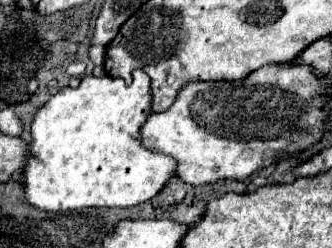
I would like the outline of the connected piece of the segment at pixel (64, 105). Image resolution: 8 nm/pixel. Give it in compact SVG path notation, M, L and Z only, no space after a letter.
M134 70L132 74L132 82L126 84L122 78L112 78L112 76L102 76L102 78L96 78L96 76L84 76L80 86L76 88L64 88L60 90L56 96L52 96L40 110L38 114L34 116L34 122L32 122L32 142L30 142L30 160L28 160L28 166L24 170L24 192L26 192L26 200L40 208L40 210L46 210L46 212L74 212L74 210L82 210L82 208L130 208L130 206L138 206L138 204L144 204L148 202L150 198L154 198L168 182L170 178L174 176L176 172L176 160L168 154L162 154L162 152L150 152L148 148L144 148L144 144L140 142L140 128L142 124L148 120L148 116L152 114L152 90L150 90L150 76L142 70Z

